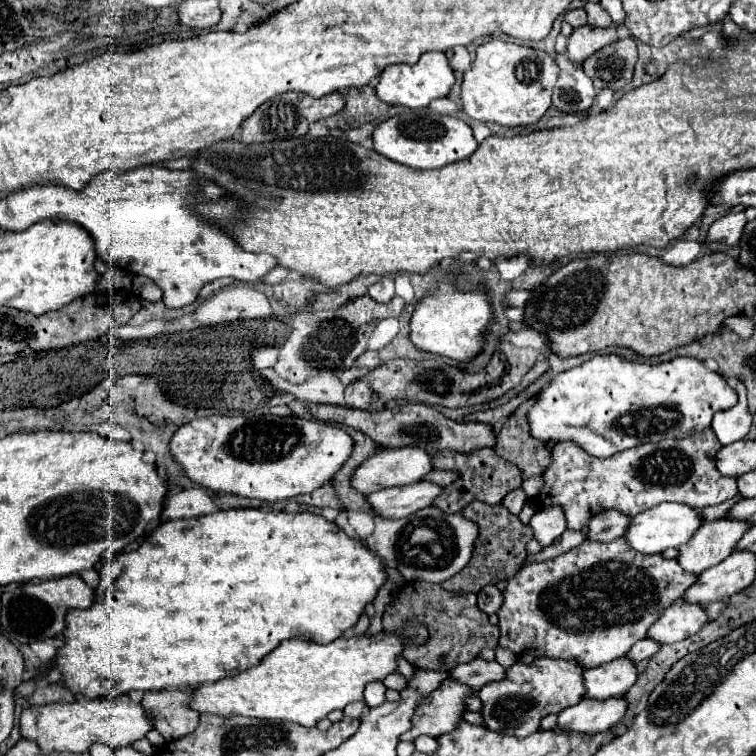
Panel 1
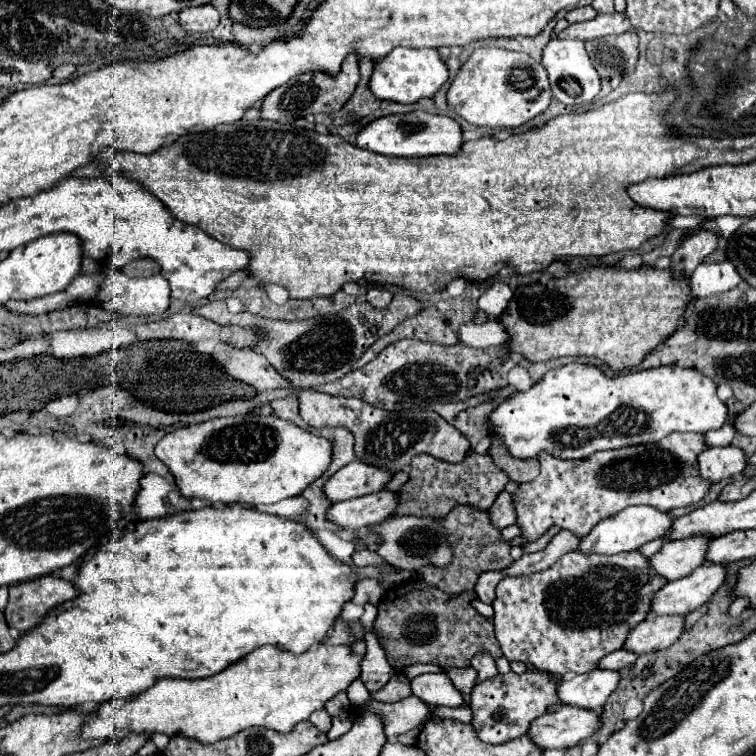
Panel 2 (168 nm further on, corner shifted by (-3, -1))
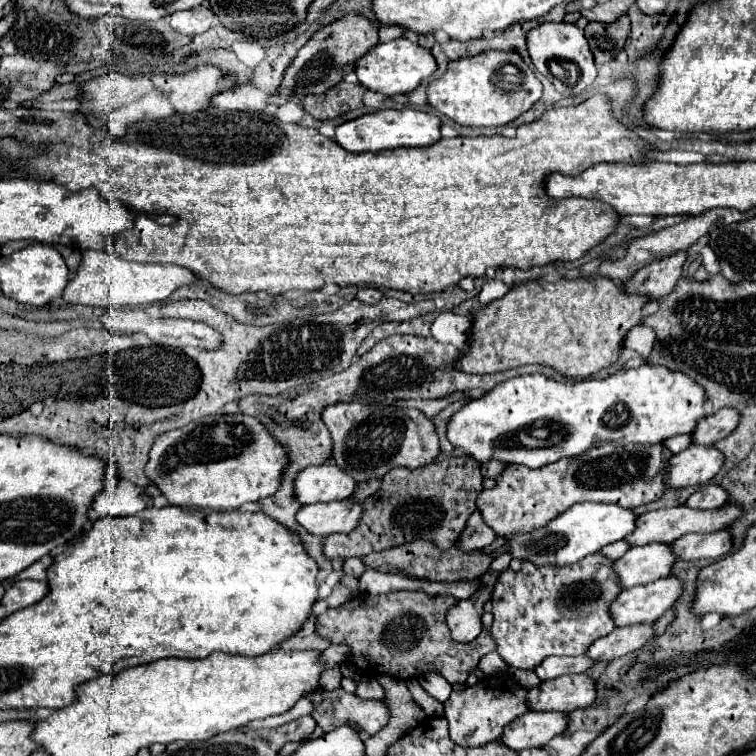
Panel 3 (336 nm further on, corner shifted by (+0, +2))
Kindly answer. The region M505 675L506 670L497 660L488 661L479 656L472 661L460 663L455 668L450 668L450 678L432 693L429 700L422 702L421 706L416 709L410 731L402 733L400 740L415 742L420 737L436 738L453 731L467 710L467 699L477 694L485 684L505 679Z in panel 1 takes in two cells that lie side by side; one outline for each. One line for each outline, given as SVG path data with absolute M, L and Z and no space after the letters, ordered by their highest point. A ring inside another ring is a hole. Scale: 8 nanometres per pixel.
M479 656L472 661L450 668L450 679L464 683L465 686L470 687L470 690L474 690L475 694L485 684L505 679L505 675L506 670L497 660L488 661Z
M450 678L445 680L429 700L416 709L410 731L402 733L400 740L415 742L420 737L436 738L453 731L462 720L467 699L472 695L475 695L474 690L464 683Z

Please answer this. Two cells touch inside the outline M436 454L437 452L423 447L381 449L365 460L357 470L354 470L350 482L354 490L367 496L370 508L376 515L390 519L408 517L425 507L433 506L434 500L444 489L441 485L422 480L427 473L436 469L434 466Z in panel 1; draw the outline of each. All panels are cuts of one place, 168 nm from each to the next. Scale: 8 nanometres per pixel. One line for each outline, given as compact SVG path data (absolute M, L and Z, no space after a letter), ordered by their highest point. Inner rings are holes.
M399 447L393 450L380 450L365 460L361 466L354 470L352 485L354 490L365 496L389 487L409 485L421 481L427 473L433 471L434 459L437 452L429 451L423 447Z
M417 481L409 485L381 489L367 496L371 510L382 518L400 519L429 506L441 495L441 485Z

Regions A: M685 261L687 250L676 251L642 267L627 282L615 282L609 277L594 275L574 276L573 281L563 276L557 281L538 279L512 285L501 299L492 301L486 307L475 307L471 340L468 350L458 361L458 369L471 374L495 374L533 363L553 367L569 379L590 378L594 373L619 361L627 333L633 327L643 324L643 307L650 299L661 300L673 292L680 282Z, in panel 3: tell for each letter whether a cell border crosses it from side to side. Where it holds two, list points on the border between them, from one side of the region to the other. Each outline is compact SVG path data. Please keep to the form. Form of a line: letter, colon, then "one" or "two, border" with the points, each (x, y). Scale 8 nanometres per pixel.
A: two, border (625, 282), (624, 289), (628, 293), (646, 294), (650, 298)

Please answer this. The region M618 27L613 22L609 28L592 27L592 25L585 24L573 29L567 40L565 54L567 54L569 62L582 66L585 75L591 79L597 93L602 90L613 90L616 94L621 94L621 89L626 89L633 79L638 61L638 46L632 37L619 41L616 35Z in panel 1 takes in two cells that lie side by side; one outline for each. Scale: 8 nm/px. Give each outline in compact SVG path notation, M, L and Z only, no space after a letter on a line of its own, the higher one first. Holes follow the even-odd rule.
M611 22L609 28L592 27L592 25L585 24L573 29L567 40L565 53L569 62L583 66L583 62L589 59L590 55L594 55L602 47L618 41L616 35L618 27Z
M632 37L614 41L602 47L583 62L582 69L591 79L596 92L613 90L621 94L621 89L633 79L638 61L638 46Z

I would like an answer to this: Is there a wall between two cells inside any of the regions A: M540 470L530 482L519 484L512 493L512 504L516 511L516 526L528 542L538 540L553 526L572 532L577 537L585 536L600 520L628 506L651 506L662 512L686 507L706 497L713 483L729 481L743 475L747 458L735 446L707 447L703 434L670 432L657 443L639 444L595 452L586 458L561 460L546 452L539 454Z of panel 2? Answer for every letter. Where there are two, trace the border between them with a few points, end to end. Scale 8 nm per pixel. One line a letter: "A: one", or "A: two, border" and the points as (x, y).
A: two, border (707, 449), (702, 450), (695, 457), (696, 467), (697, 472), (704, 479), (713, 482)

